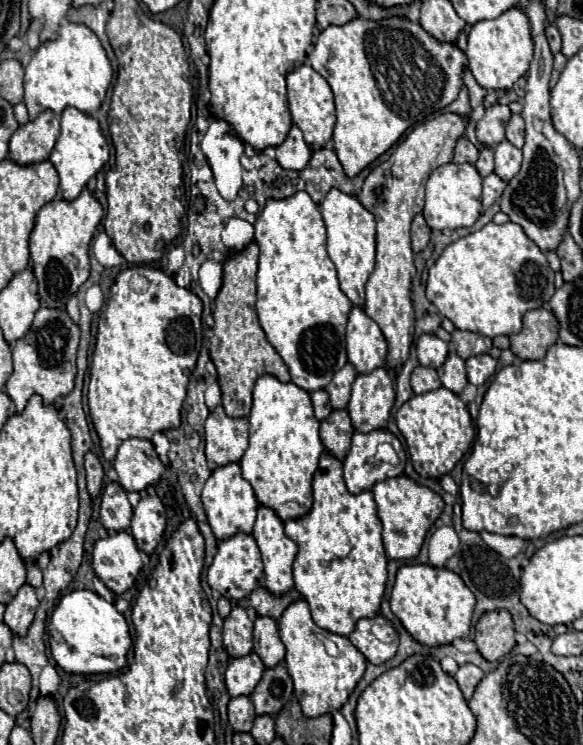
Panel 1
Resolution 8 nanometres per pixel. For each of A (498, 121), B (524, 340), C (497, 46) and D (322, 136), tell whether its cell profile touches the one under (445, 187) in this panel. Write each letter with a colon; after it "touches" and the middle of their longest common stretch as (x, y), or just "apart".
A: apart
B: apart
C: apart
D: apart

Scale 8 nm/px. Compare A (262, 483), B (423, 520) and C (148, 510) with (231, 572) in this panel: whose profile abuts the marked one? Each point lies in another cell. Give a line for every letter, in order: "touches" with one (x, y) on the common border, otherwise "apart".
A: apart
B: apart
C: apart

